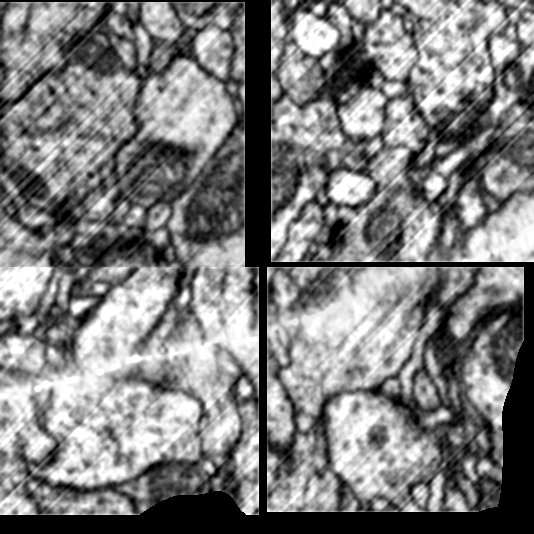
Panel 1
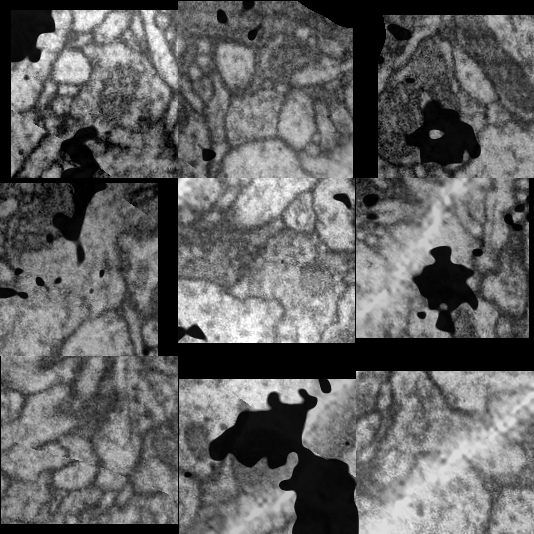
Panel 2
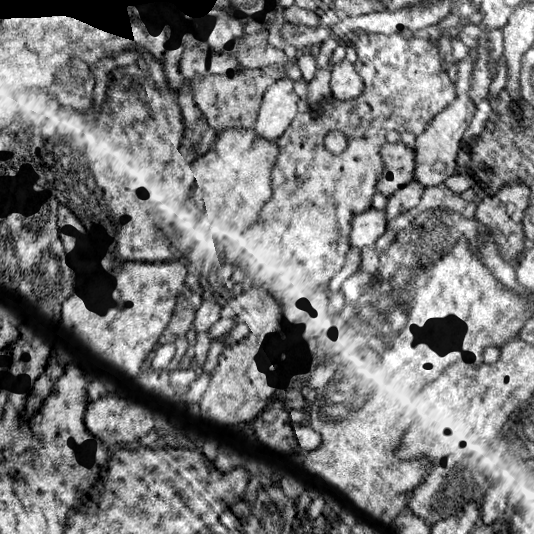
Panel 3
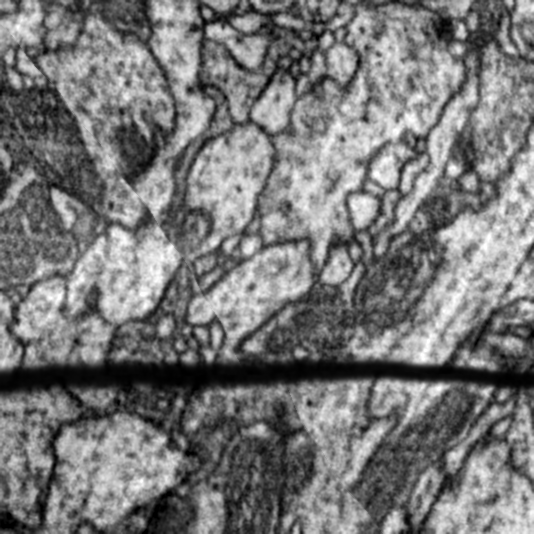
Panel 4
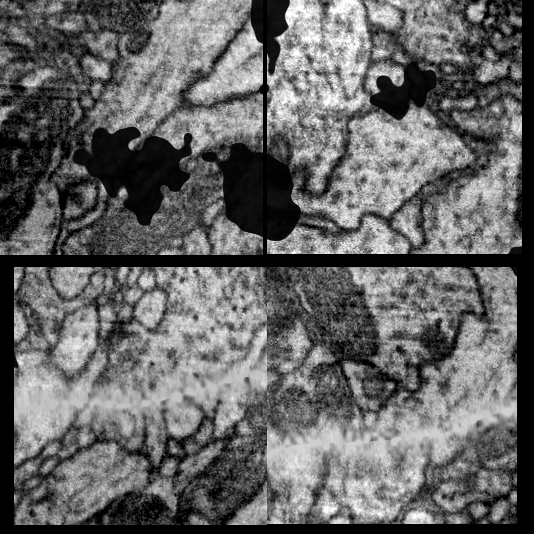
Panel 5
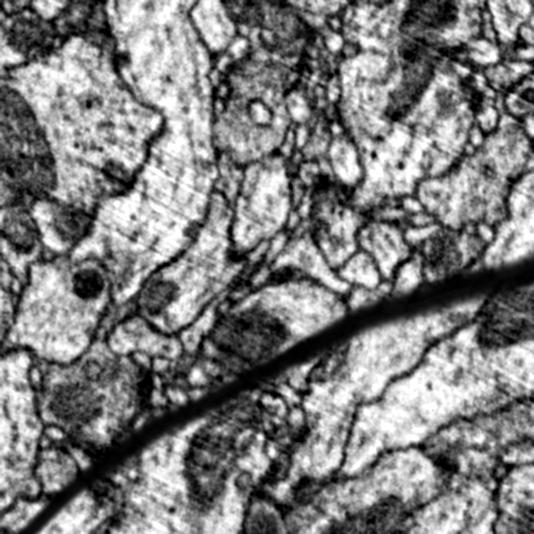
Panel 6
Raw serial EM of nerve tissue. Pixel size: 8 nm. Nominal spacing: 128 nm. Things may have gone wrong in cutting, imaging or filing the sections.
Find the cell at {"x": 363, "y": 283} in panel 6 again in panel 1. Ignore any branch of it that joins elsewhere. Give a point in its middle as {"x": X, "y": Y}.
{"x": 346, "y": 189}

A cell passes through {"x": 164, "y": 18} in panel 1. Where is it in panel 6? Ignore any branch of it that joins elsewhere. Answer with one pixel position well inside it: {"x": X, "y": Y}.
{"x": 211, "y": 20}

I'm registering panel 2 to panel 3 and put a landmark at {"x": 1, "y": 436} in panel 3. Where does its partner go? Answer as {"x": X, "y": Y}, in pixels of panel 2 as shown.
{"x": 370, "y": 491}

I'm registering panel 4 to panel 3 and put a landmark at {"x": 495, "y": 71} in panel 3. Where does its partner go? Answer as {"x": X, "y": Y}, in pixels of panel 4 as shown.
{"x": 495, "y": 38}

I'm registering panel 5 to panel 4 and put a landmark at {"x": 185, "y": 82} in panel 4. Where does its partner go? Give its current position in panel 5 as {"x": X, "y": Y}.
{"x": 501, "y": 297}

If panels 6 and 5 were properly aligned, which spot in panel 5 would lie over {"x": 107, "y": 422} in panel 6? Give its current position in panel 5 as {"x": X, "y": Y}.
{"x": 432, "y": 34}

